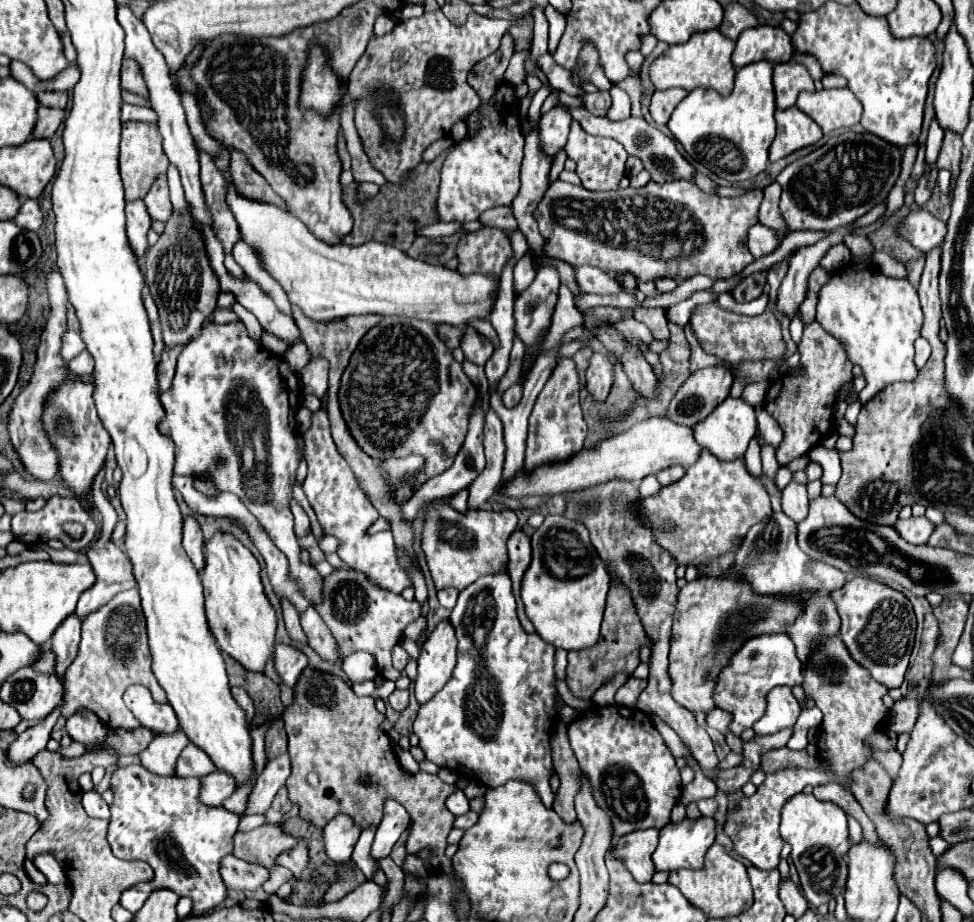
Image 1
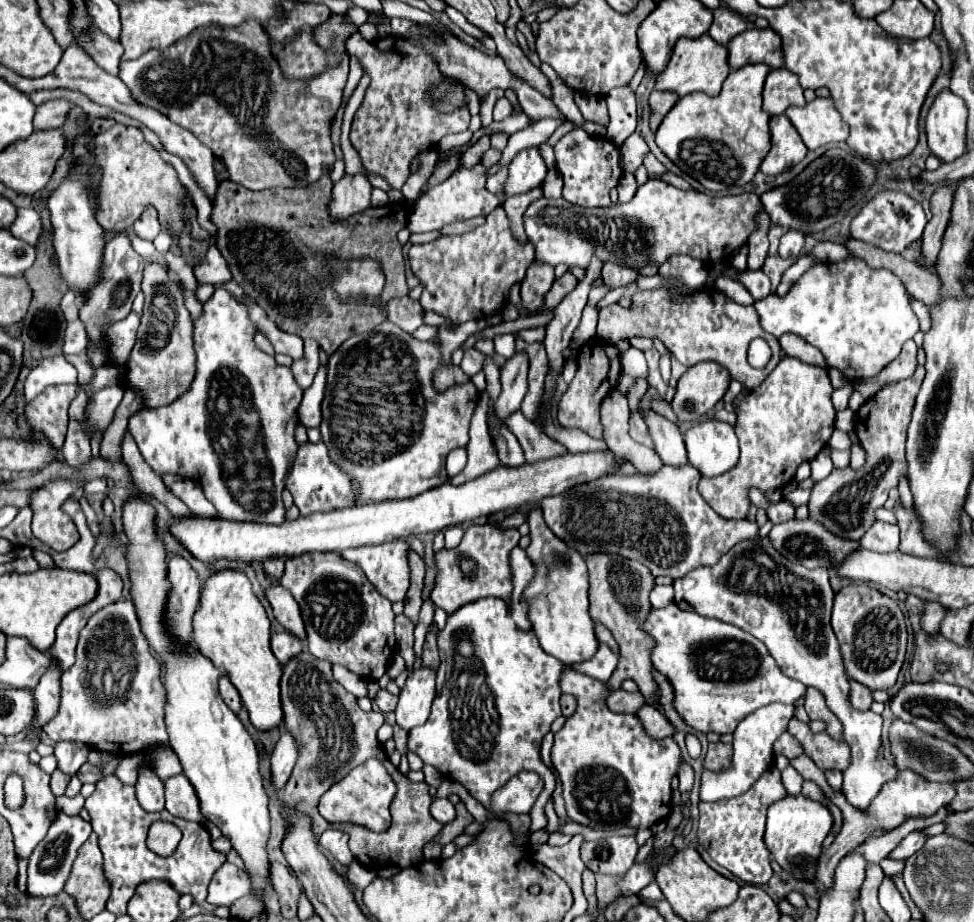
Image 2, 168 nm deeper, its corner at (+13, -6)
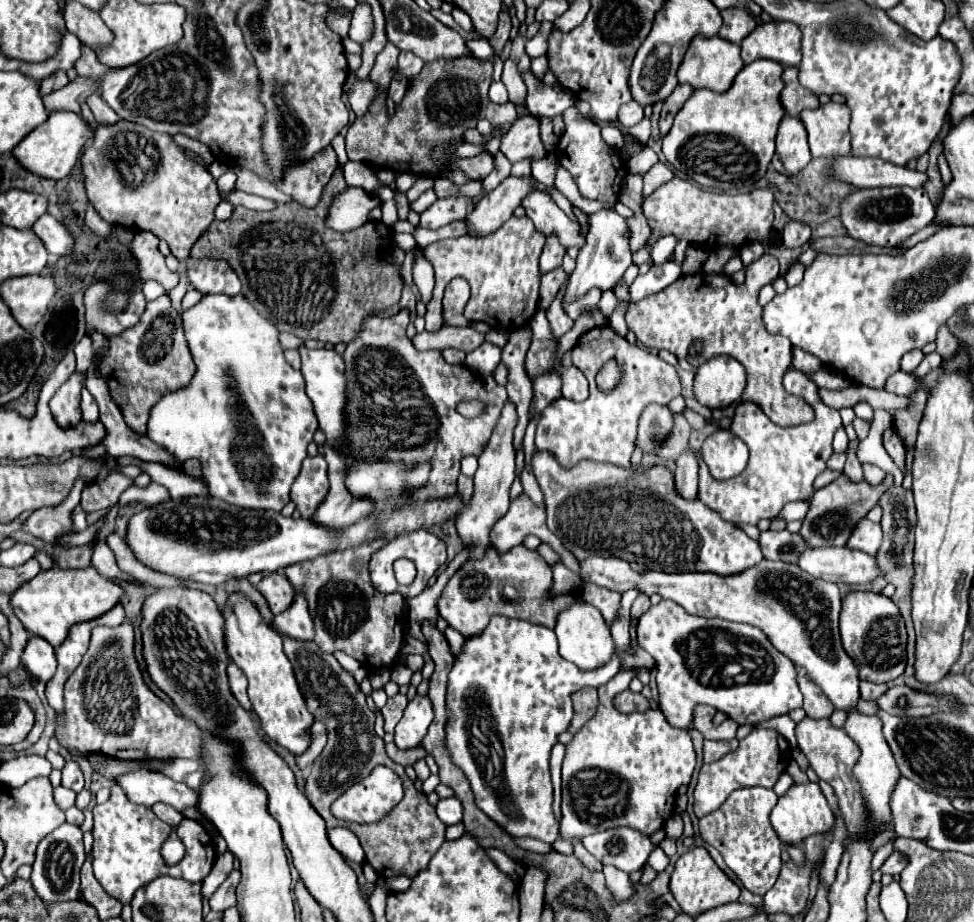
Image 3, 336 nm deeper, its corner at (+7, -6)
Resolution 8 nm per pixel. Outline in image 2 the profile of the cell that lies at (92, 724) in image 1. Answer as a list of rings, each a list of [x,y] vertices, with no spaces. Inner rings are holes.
[[[57,744],[55,746],[55,758],[57,758],[57,768],[67,774],[75,776],[77,770],[85,764],[87,758],[87,746],[85,744]]]

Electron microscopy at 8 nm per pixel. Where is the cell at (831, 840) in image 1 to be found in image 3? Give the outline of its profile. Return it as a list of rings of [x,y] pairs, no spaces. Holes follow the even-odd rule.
[[[809,782],[809,784],[795,784],[785,796],[779,798],[777,806],[771,810],[771,824],[773,824],[781,844],[801,846],[803,840],[813,834],[829,834],[835,826],[835,816],[829,810],[819,784]]]

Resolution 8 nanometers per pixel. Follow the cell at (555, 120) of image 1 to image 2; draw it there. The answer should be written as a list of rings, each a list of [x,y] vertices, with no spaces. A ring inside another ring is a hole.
[[[537,148],[521,150],[509,164],[509,174],[503,184],[503,200],[537,188],[543,182],[545,172],[547,168]]]

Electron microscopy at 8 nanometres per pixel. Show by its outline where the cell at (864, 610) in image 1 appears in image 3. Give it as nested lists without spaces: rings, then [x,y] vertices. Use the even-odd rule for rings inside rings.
[[[849,592],[843,598],[841,620],[839,620],[841,640],[845,652],[853,658],[859,678],[875,684],[893,682],[905,672],[907,664],[907,630],[897,604],[891,598],[875,592]]]

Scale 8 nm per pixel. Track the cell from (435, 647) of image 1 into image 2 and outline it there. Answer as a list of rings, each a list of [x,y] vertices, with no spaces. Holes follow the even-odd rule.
[[[429,668],[415,670],[407,678],[405,688],[399,694],[399,704],[395,710],[397,726],[409,732],[411,728],[425,724],[433,698],[435,698],[435,672],[431,672]]]

